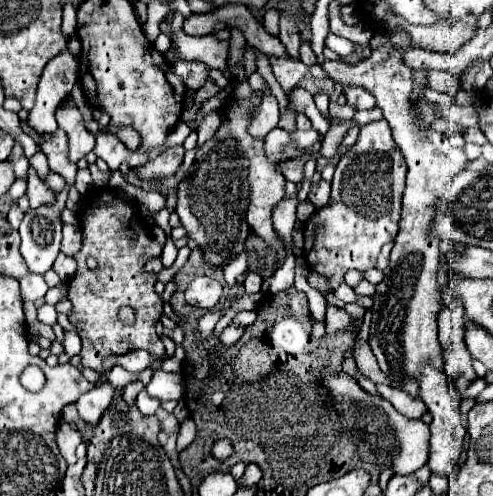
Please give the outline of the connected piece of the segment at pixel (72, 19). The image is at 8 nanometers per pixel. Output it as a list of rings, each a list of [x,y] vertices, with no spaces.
[[[69,2],[63,8],[63,24],[61,24],[61,30],[63,30],[63,34],[67,38],[73,36],[75,30],[77,30],[77,8],[73,4],[69,4]]]

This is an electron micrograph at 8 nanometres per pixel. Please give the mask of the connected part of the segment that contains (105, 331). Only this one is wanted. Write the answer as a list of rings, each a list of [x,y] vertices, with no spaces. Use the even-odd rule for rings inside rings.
[[[93,186],[85,196],[81,196],[79,210],[79,228],[83,234],[81,250],[73,256],[77,260],[77,272],[69,280],[69,300],[73,310],[69,322],[77,328],[83,348],[81,364],[103,372],[103,360],[109,356],[121,356],[131,350],[159,350],[165,354],[165,346],[155,332],[155,324],[161,320],[163,302],[155,292],[155,274],[145,274],[143,266],[151,258],[161,256],[161,244],[151,234],[147,222],[125,194],[111,188]],[[93,256],[99,266],[89,270],[85,260]],[[123,306],[133,308],[135,322],[123,324],[119,320],[119,310]]]

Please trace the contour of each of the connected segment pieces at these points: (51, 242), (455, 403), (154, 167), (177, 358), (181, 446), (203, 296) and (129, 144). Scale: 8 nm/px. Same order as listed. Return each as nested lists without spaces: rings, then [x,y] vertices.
[[[61,200],[55,206],[39,206],[29,210],[19,226],[21,254],[31,272],[45,274],[51,270],[61,244]]]
[[[427,366],[427,370],[423,370],[423,378],[419,378],[419,396],[423,398],[423,402],[429,408],[429,414],[433,416],[433,422],[429,426],[431,428],[431,454],[429,454],[427,464],[431,472],[453,476],[459,462],[461,444],[465,438],[465,427],[461,424],[461,412],[459,412],[459,404],[461,404],[459,390],[455,390],[455,386],[447,382],[447,376],[443,374],[443,370],[431,370],[431,366]]]
[[[175,146],[175,148],[169,148],[167,152],[163,152],[159,158],[151,160],[149,164],[139,166],[135,170],[139,172],[141,178],[147,178],[147,180],[151,180],[151,178],[165,178],[165,176],[175,174],[175,170],[183,162],[183,154],[185,154],[183,146]]]
[[[178,344],[178,352],[176,352],[175,356],[163,361],[162,370],[166,372],[181,372],[185,358],[185,350],[181,344]]]
[[[185,420],[183,426],[181,426],[181,432],[179,432],[179,438],[177,438],[177,450],[183,452],[193,440],[195,440],[195,434],[197,434],[197,428],[193,424],[193,420]]]
[[[199,276],[189,284],[185,298],[191,306],[211,310],[221,298],[221,284],[209,276]]]
[[[123,126],[123,128],[115,130],[115,134],[117,134],[117,138],[125,144],[127,150],[135,152],[135,150],[139,148],[139,134],[135,134],[135,130],[127,130],[127,128]]]

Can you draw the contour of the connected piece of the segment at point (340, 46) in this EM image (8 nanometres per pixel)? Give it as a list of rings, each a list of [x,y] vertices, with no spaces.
[[[329,32],[327,38],[325,38],[325,46],[331,48],[331,50],[335,50],[339,56],[349,56],[349,54],[355,52],[353,42],[349,42],[349,40],[345,40],[345,38],[339,38],[339,36],[331,34],[331,32]]]

